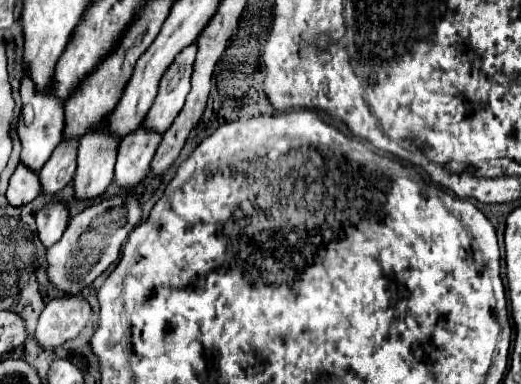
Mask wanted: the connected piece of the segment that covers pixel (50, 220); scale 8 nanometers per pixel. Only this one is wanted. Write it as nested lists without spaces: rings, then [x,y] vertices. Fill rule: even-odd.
[[[51,203],[37,213],[37,231],[43,247],[51,247],[61,239],[67,221],[69,221],[69,213],[67,207],[61,203]]]

